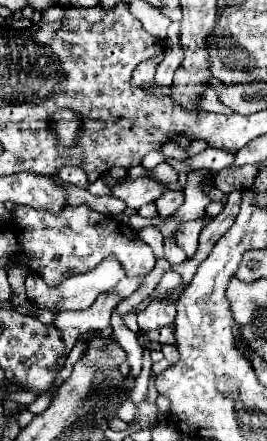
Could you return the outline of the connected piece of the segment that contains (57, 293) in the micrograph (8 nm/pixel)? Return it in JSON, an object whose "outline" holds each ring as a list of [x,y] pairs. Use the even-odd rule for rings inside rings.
{"outline":[[[114,256],[106,258],[104,262],[100,262],[94,270],[86,272],[86,274],[80,274],[80,276],[70,276],[66,278],[60,286],[56,288],[50,288],[40,276],[28,276],[26,278],[26,294],[28,298],[40,306],[40,308],[48,308],[52,312],[64,312],[64,310],[86,310],[100,292],[106,292],[110,290],[112,286],[116,286],[120,280],[124,278],[124,270],[122,266],[118,264],[118,260]]]}

